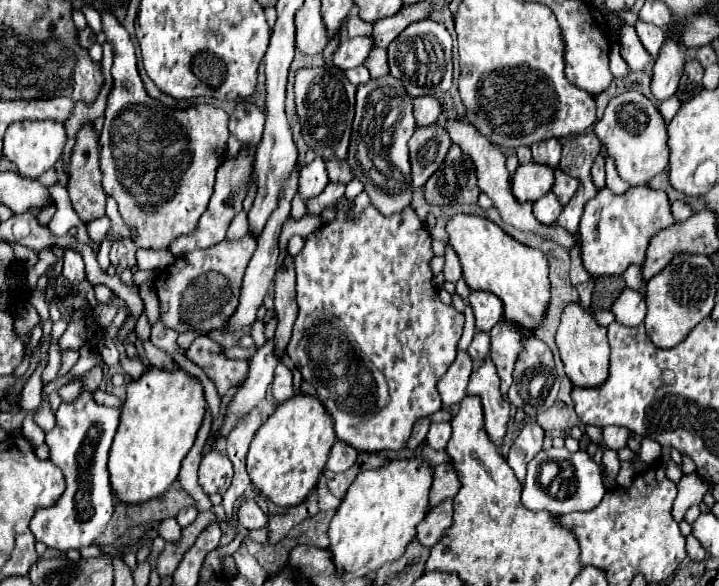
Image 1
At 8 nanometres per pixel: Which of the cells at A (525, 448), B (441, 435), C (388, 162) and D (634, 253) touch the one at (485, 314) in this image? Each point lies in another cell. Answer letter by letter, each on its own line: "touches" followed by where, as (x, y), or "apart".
A: apart
B: apart
C: apart
D: apart

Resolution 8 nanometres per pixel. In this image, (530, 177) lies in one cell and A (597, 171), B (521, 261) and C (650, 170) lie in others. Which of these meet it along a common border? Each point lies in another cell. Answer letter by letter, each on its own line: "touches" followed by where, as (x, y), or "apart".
A: apart
B: apart
C: apart

